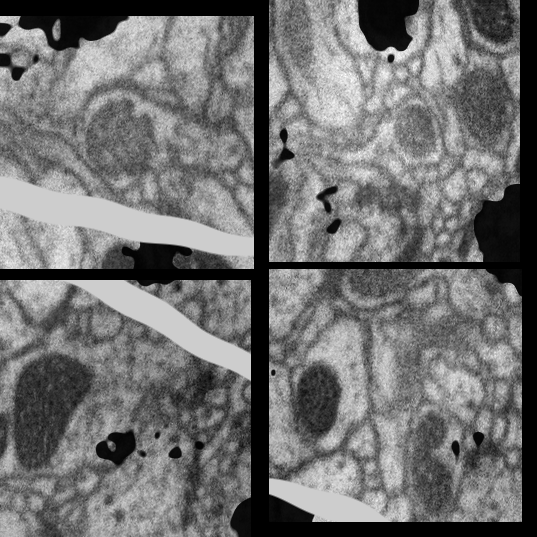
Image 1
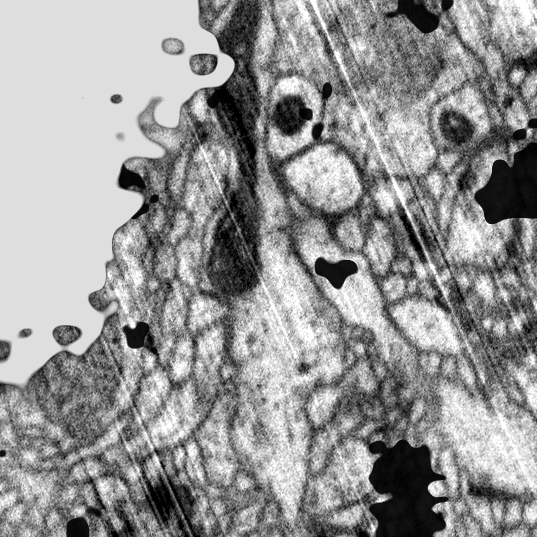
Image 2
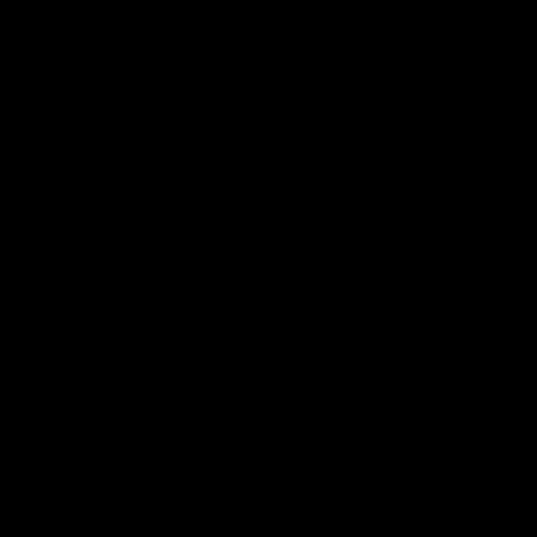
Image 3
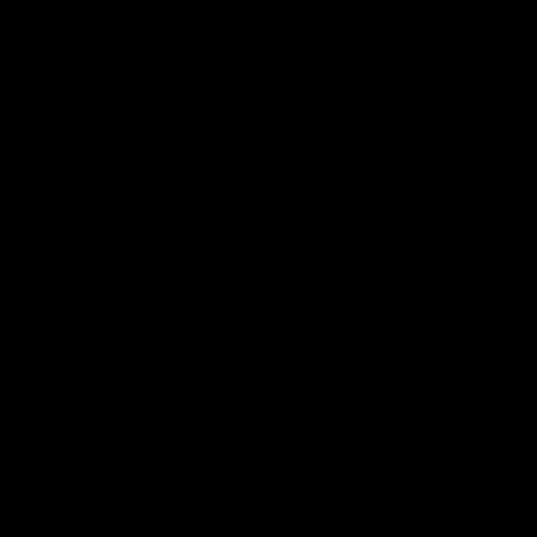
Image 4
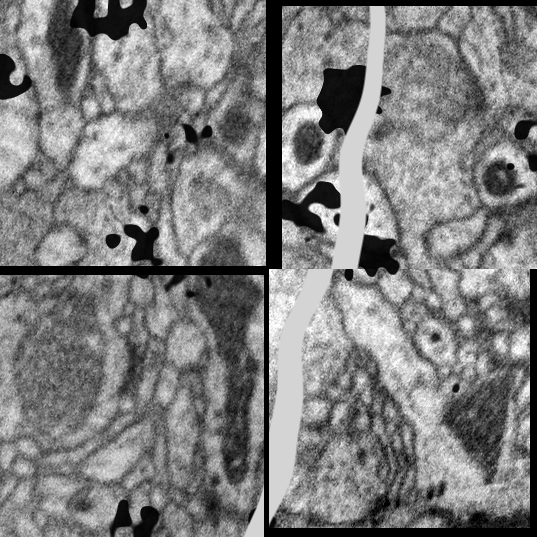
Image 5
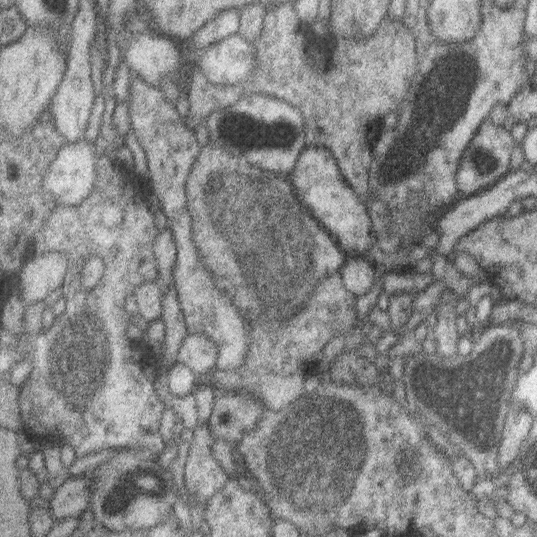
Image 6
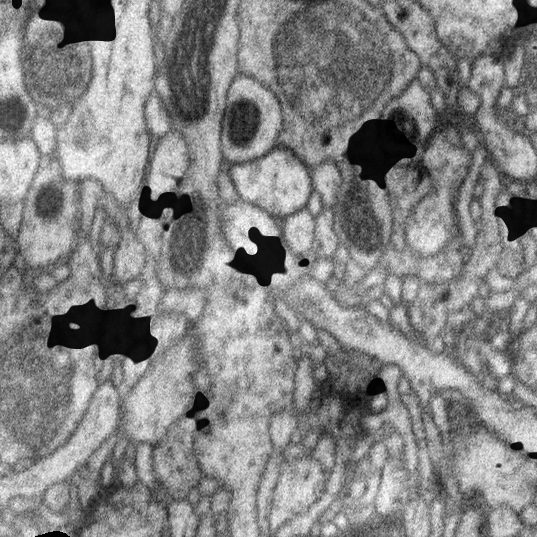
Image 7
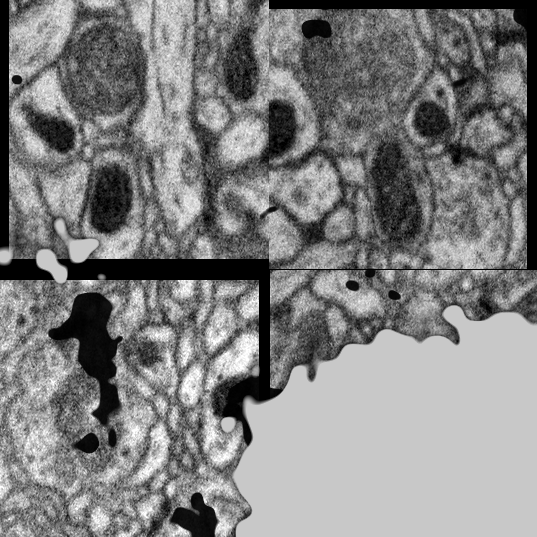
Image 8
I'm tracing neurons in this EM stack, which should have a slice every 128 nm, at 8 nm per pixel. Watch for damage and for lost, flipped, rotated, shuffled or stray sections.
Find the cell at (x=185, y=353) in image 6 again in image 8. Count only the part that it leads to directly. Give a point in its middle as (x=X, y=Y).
(x=288, y=274)

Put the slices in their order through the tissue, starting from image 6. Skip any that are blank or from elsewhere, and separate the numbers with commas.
6, 5, 2, 7, 8, 1

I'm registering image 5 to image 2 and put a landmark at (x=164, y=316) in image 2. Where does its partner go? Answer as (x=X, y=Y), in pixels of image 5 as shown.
(x=148, y=336)

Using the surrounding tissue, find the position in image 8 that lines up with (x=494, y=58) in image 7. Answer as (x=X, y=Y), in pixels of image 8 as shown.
(x=521, y=44)

